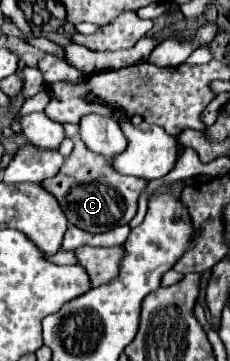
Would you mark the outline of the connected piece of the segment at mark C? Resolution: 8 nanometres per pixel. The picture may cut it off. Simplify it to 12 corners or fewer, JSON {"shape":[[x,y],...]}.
{"shape":[[81,139],[41,183],[89,233],[125,225],[147,187]]}

